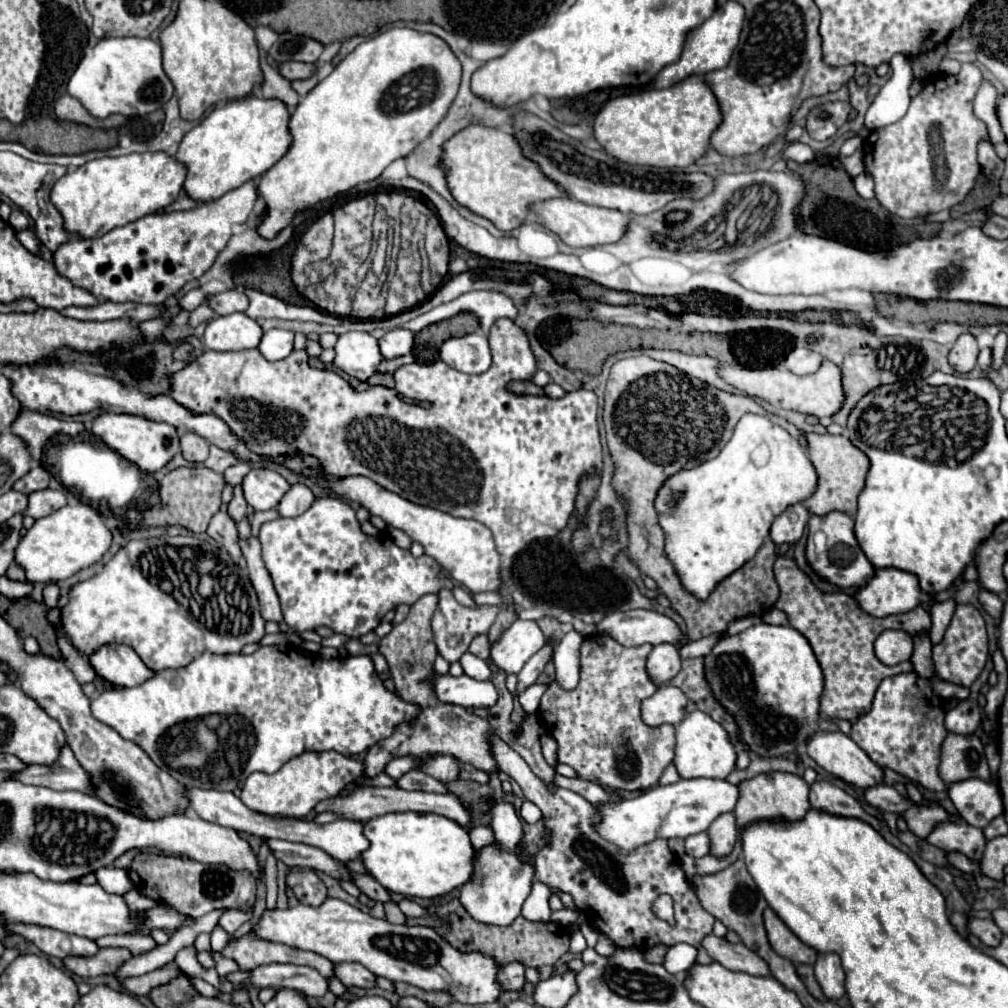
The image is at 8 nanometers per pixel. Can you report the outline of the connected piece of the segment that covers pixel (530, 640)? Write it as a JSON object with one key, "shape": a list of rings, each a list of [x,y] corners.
{"shape":[[[516,619],[502,635],[490,645],[494,663],[506,673],[518,673],[526,661],[546,643],[544,633],[536,621]]]}

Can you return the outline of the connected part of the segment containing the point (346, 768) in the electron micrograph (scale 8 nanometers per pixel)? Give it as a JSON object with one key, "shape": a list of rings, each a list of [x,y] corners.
{"shape":[[[304,751],[302,755],[286,761],[276,773],[252,773],[242,787],[242,803],[264,815],[280,817],[306,817],[322,799],[338,795],[344,785],[362,775],[364,765],[338,751]]]}

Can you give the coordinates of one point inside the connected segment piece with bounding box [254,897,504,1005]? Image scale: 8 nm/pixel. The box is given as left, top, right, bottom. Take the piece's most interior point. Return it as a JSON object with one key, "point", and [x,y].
{"point":[417,955]}

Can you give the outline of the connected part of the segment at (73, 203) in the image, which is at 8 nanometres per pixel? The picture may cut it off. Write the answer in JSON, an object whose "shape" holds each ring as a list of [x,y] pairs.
{"shape":[[[130,153],[122,157],[92,159],[60,177],[50,199],[64,219],[64,229],[80,239],[96,239],[114,227],[156,213],[180,195],[186,167],[164,153]]]}

